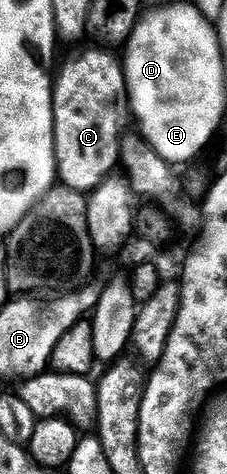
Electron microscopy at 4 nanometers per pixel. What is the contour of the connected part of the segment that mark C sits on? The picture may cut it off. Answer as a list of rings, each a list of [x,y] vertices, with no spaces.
[[[91,50],[85,54],[81,60],[72,60],[64,69],[60,72],[60,80],[55,81],[52,90],[52,118],[56,126],[56,174],[59,183],[65,188],[72,189],[73,192],[83,192],[85,194],[91,194],[96,191],[97,188],[101,187],[105,183],[104,180],[112,172],[112,167],[117,167],[118,161],[120,160],[120,142],[122,139],[122,133],[125,131],[124,128],[124,115],[127,117],[130,112],[129,100],[127,98],[128,88],[124,82],[124,70],[119,59],[116,60],[115,55],[107,54],[102,50]]]

